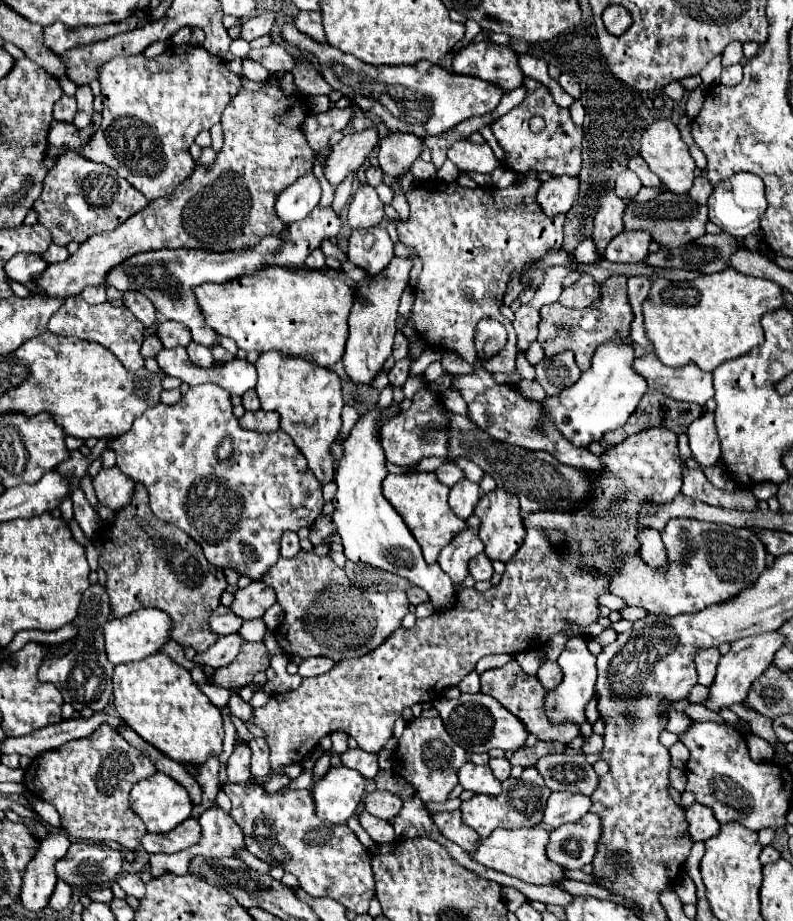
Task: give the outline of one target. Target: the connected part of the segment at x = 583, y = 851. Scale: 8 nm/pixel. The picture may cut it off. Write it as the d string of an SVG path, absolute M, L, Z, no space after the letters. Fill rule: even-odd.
M587 813L579 823L567 823L551 831L547 857L565 869L581 869L591 863L599 835L599 817L595 813Z

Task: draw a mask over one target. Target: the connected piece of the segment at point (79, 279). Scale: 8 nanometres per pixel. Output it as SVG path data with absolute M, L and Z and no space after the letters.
M279 77L267 79L259 91L249 91L245 87L227 103L221 125L223 125L223 149L217 153L213 165L199 165L171 193L171 197L149 201L147 209L141 209L133 217L129 217L123 225L113 231L99 233L89 237L85 243L79 245L77 253L73 253L65 263L49 265L39 277L37 283L45 289L47 297L73 297L79 295L87 285L103 285L103 277L135 253L143 251L157 251L157 249L179 249L179 247L193 247L193 249L209 249L209 251L231 251L231 249L245 249L257 245L265 235L279 235L285 225L275 215L275 201L283 189L293 185L303 173L311 171L313 165L313 149L303 133L303 121L311 113L309 101L305 101L299 93L285 93L279 85Z

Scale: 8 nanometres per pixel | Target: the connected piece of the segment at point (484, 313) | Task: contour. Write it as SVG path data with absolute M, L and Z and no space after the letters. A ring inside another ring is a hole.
M527 171L517 183L505 189L467 189L435 179L423 181L407 193L411 215L397 223L397 233L399 241L415 249L423 263L423 271L415 283L415 303L409 321L427 345L451 351L469 365L483 367L492 374L515 373L515 329L499 311L507 285L517 269L535 263L549 251L559 251L563 243L565 213L555 217L543 215L537 203L539 185L539 175ZM483 317L499 319L509 333L507 345L489 359L481 359L475 349L475 325Z

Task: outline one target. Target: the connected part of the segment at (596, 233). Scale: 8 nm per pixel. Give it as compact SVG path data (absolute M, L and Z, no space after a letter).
M613 191L607 193L597 209L595 215L595 229L593 229L593 243L599 253L599 259L603 259L603 253L607 245L611 243L611 237L617 237L623 231L623 209L625 203L619 199Z

